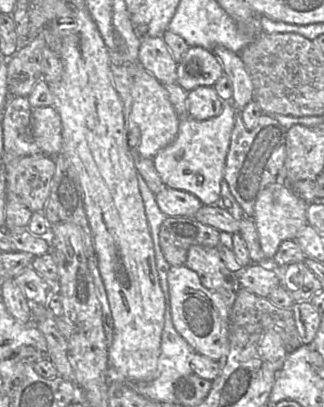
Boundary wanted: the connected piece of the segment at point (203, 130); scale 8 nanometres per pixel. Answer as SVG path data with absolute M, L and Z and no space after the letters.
M232 100L226 102L217 117L204 121L189 116L181 119L174 141L153 157L155 168L166 187L191 193L205 206L210 206L220 198L226 156L238 115Z

